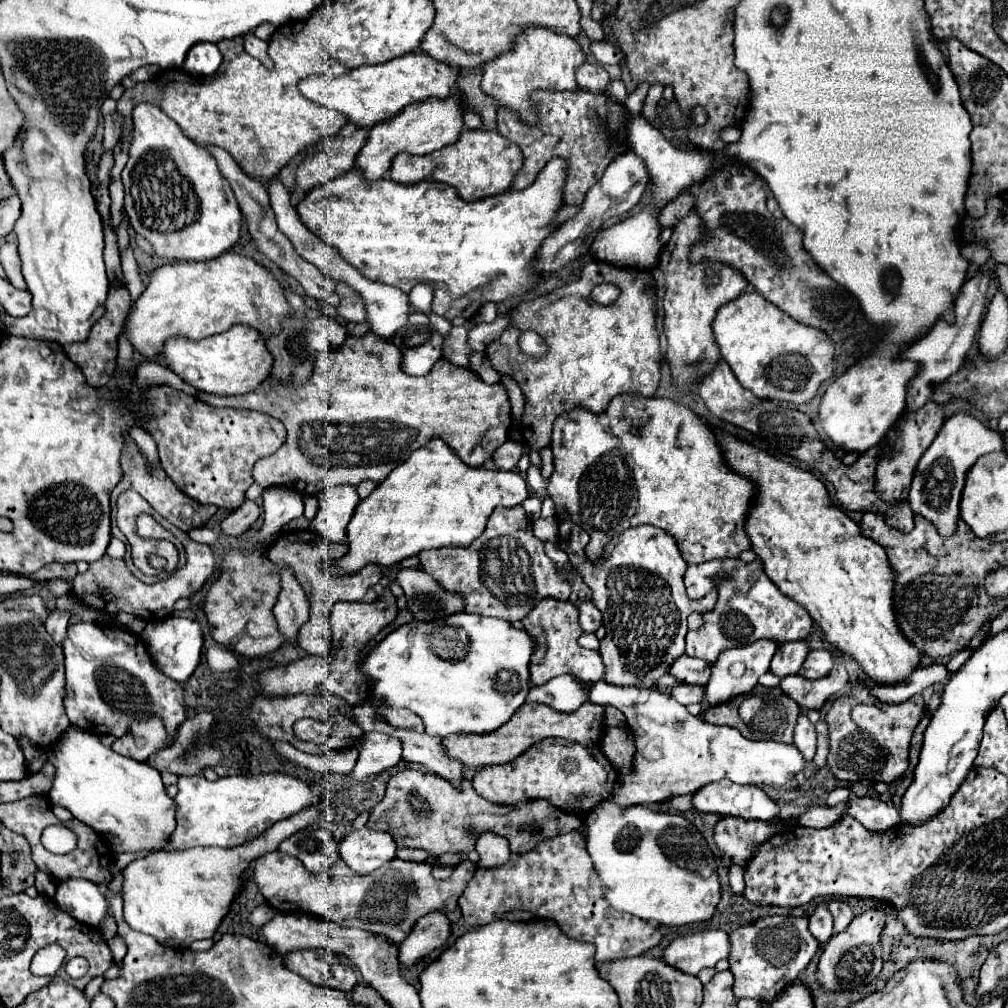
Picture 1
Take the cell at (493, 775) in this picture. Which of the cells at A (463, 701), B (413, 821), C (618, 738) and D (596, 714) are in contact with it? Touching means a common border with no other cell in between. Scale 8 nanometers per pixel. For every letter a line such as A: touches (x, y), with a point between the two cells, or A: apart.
A: apart
B: touches (510, 804)
C: touches (608, 759)
D: touches (566, 741)

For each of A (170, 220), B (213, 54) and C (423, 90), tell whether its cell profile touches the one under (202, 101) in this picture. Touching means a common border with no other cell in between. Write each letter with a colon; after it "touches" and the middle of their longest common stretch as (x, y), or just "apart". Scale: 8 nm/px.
A: touches (168, 117)
B: touches (222, 58)
C: touches (311, 75)

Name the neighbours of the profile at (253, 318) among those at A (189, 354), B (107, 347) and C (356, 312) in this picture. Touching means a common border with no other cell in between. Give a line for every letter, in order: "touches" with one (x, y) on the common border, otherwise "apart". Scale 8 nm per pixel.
A: touches (214, 334)
B: touches (125, 318)
C: apart

